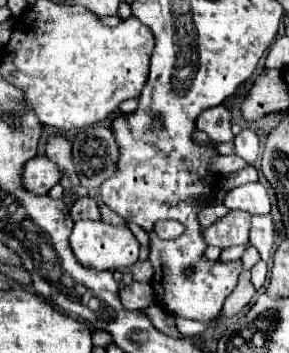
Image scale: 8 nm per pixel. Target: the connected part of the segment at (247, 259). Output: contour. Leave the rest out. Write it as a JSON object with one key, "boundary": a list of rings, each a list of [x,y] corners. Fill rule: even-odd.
{"boundary":[[[248,246],[246,250],[244,250],[244,254],[242,254],[242,268],[244,270],[250,270],[258,260],[260,260],[260,256],[258,256],[258,250],[256,248],[252,248],[252,246]]]}

